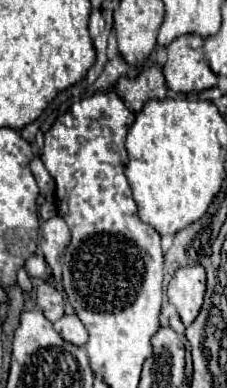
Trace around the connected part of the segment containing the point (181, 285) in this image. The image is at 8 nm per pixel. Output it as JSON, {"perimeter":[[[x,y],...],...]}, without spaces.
{"perimeter":[[[182,267],[168,285],[168,299],[178,309],[182,323],[188,327],[200,313],[206,291],[204,267]]]}

